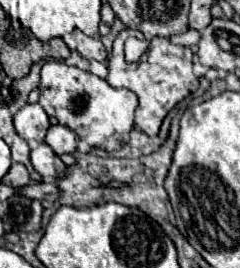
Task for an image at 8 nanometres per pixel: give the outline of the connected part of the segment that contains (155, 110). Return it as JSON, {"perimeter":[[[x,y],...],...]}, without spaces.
{"perimeter":[[[122,30],[112,48],[112,56],[108,60],[108,84],[118,88],[128,88],[138,96],[138,108],[136,108],[136,126],[148,134],[156,136],[160,130],[160,124],[164,116],[186,96],[190,96],[198,88],[198,78],[192,72],[192,50],[186,46],[176,46],[168,38],[152,38],[148,44],[148,50],[140,56],[138,62],[128,64],[124,60],[124,42],[128,36],[136,36],[144,40],[144,34],[140,30]]]}

